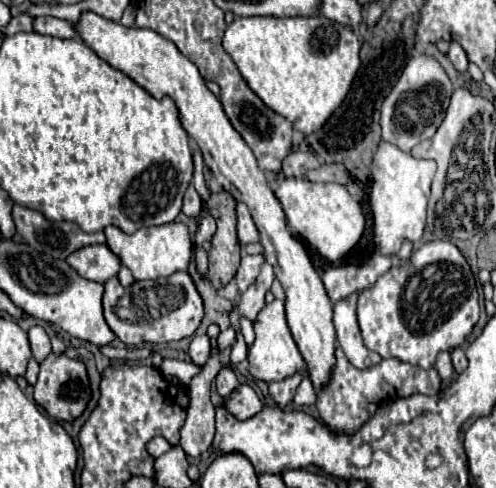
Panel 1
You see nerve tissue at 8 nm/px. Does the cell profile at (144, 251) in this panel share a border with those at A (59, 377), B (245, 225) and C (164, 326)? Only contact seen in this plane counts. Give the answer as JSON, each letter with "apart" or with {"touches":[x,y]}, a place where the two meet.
{"A":"apart","B":"apart","C":{"touches":[161,277]}}

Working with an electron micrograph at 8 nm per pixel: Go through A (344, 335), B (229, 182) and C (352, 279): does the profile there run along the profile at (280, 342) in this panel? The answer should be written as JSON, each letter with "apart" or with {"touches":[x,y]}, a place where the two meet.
{"A":"apart","B":{"touches":[292,336]},"C":"apart"}

